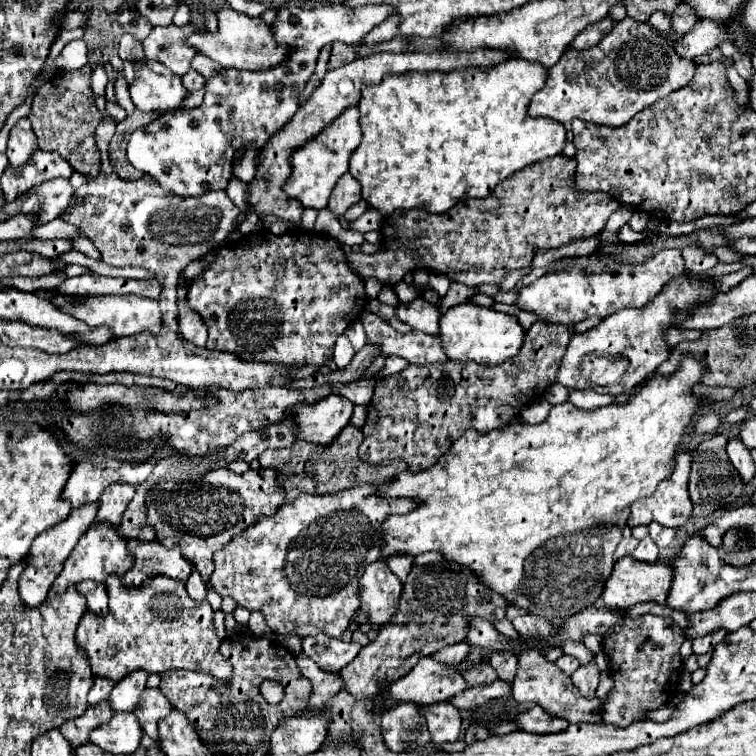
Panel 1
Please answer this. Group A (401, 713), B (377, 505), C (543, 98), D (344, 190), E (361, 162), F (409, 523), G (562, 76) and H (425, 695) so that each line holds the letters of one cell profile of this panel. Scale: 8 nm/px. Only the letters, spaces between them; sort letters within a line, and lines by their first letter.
A
B
C G
D
E
F
H

